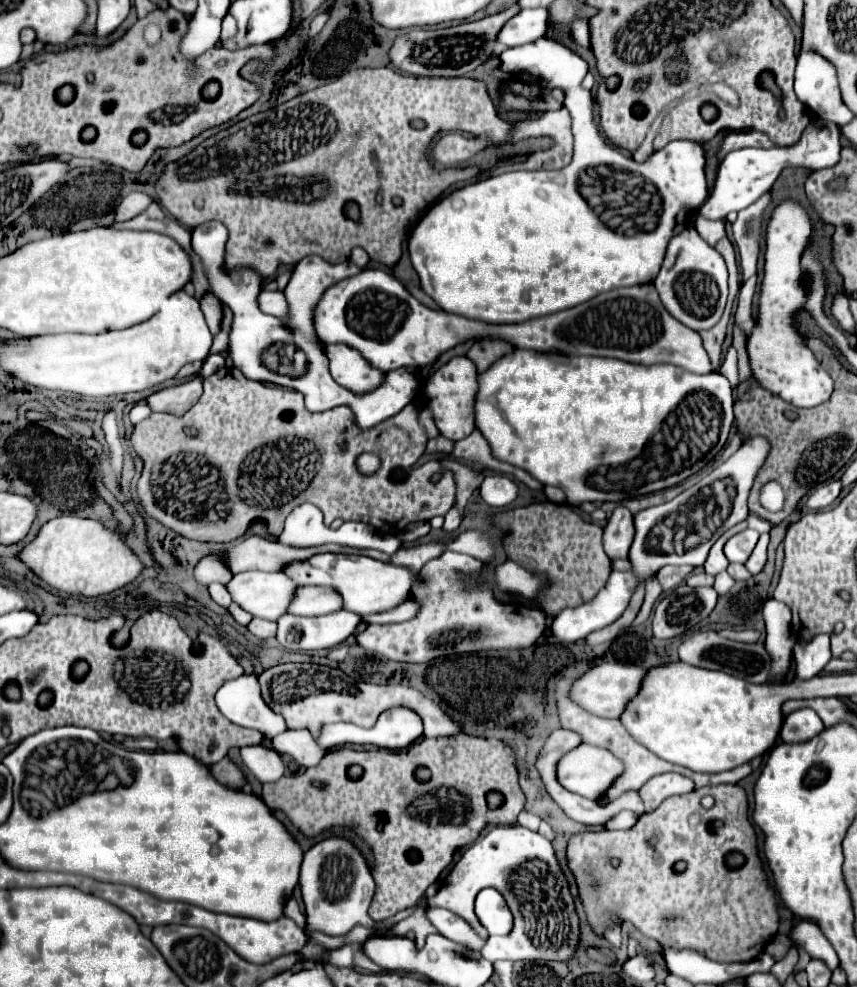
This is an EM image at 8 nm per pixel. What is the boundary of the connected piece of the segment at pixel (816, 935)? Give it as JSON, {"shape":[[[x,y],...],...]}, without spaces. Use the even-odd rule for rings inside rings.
{"shape":[[[803,920],[797,926],[793,926],[793,930],[791,930],[791,934],[787,938],[789,938],[789,942],[791,942],[793,948],[807,950],[807,954],[811,958],[823,960],[829,970],[835,970],[839,966],[839,958],[837,958],[833,946],[821,934],[821,930],[817,928],[817,924]]]}

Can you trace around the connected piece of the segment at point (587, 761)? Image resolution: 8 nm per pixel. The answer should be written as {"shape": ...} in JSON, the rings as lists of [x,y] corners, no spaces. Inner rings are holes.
{"shape":[[[579,744],[557,762],[557,780],[563,788],[597,800],[621,774],[623,764],[609,752],[591,744]]]}

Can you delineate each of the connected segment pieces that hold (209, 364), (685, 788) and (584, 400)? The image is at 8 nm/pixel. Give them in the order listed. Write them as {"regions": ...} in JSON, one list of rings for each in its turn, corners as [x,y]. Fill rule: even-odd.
{"regions":[[[[211,354],[207,360],[205,360],[205,364],[203,364],[203,368],[201,368],[201,380],[203,378],[207,378],[207,376],[211,376],[211,374],[215,374],[219,368],[223,368],[225,366],[225,358],[221,356],[221,354]]],[[[665,772],[665,774],[657,774],[651,780],[647,780],[643,788],[639,790],[639,794],[641,794],[641,800],[645,802],[645,810],[651,812],[665,798],[673,794],[687,794],[691,790],[695,790],[695,784],[691,778],[675,774],[675,772]]],[[[515,348],[511,354],[499,358],[495,364],[491,364],[491,368],[481,372],[477,382],[479,382],[479,390],[475,396],[475,426],[487,438],[493,456],[501,462],[507,462],[511,466],[529,472],[543,486],[561,488],[567,494],[569,504],[573,506],[585,500],[621,502],[625,498],[651,494],[679,484],[687,476],[695,474],[723,448],[729,428],[733,424],[733,402],[735,402],[733,388],[723,374],[711,372],[699,376],[687,370],[679,370],[677,366],[671,364],[641,366],[623,360],[613,360],[613,358],[577,356],[577,366],[575,366],[571,362],[557,362],[551,354],[545,352]],[[723,420],[725,420],[725,436],[719,436],[719,422]],[[683,436],[697,436],[697,438],[693,440]],[[697,444],[709,446],[707,454],[705,452],[701,454],[703,458],[689,456],[689,452],[691,454],[697,452]],[[633,462],[637,464],[641,462],[641,464],[633,468],[629,466]]]]}

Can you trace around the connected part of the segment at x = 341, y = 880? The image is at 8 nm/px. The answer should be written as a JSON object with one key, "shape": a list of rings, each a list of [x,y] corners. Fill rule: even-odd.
{"shape":[[[329,838],[305,852],[301,864],[301,892],[305,902],[307,928],[319,930],[329,936],[341,936],[353,928],[353,924],[363,924],[371,920],[367,916],[367,906],[371,902],[375,882],[361,856],[361,852],[347,840]]]}

